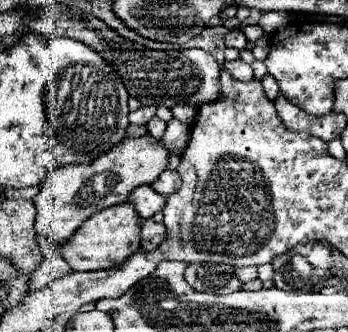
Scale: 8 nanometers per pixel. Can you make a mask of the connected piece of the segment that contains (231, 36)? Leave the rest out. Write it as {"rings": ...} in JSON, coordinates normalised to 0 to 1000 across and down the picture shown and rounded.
{"rings":[[[664,90],[664,96],[652,96],[641,120],[647,120],[647,139],[652,139],[652,145],[681,145],[681,151],[698,151],[704,133],[710,133],[710,114],[704,114],[704,102],[698,102],[693,90]]]}

